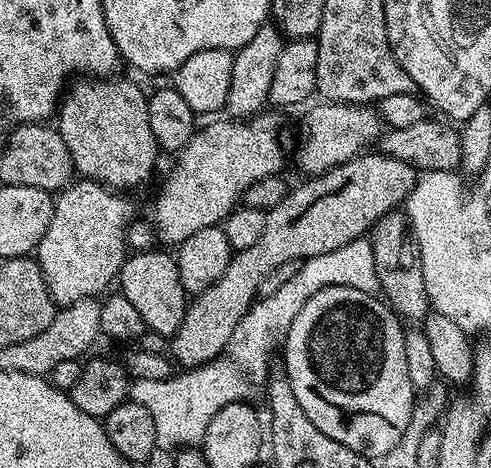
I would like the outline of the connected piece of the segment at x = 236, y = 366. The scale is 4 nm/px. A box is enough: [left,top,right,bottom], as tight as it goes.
[128,238,378,452]

